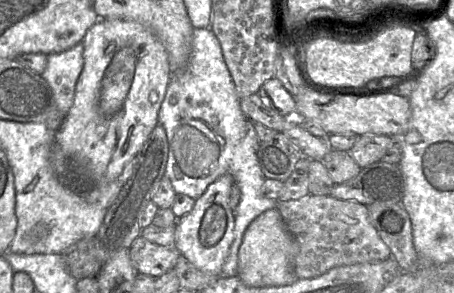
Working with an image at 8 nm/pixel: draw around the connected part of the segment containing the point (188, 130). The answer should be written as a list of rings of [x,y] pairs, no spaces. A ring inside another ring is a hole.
[[[210,27],[194,28],[188,62],[181,71],[171,75],[159,110],[158,121],[166,131],[169,145],[165,176],[171,181],[176,194],[185,194],[197,200],[210,184],[225,174],[231,175],[234,183],[240,188],[240,202],[235,210],[235,237],[222,267],[222,277],[237,275],[239,249],[247,228],[263,212],[277,208],[279,201],[266,198],[263,195],[262,186],[266,178],[260,168],[258,146],[247,136],[246,123],[248,119],[240,108],[239,100],[239,95],[224,61],[219,40]]]

